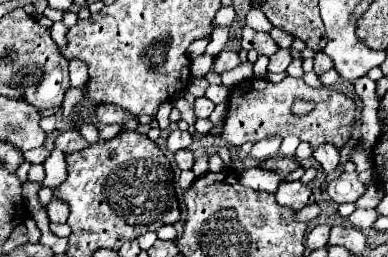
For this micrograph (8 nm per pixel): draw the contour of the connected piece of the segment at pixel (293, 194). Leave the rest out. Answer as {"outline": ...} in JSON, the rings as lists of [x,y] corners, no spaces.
{"outline":[[[281,181],[279,183],[279,189],[275,193],[277,201],[285,207],[291,207],[293,211],[297,211],[299,207],[303,207],[309,197],[311,197],[311,191],[305,183],[301,181]]]}

